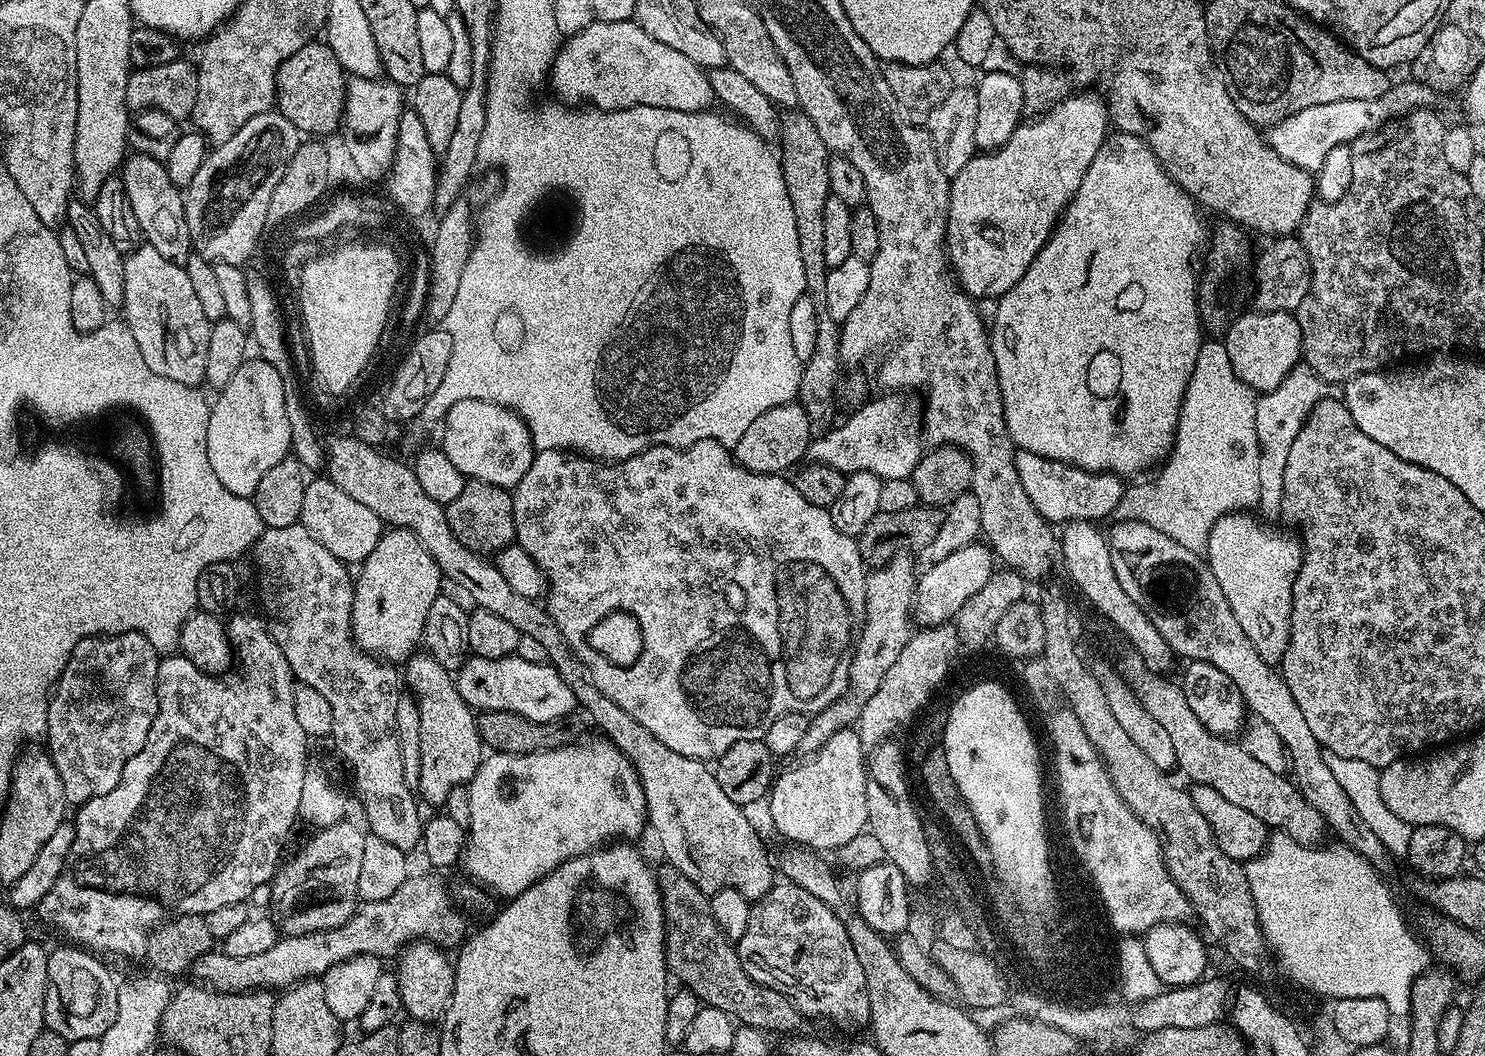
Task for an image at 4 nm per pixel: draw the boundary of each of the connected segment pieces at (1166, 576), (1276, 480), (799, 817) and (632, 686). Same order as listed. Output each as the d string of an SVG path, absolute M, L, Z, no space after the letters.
M1125 520L1113 523L1112 532L1107 533L1110 546L1110 562L1114 562L1114 574L1118 574L1118 582L1122 582L1122 590L1130 594L1132 601L1154 622L1158 634L1166 638L1166 642L1172 647L1177 657L1185 656L1185 661L1201 660L1207 664L1218 666L1238 686L1241 701L1250 709L1251 715L1257 721L1266 723L1271 729L1276 730L1278 737L1284 743L1287 759L1290 761L1290 772L1294 777L1294 783L1300 789L1300 793L1322 814L1325 825L1337 836L1343 847L1357 852L1363 860L1367 860L1373 868L1383 869L1383 864L1390 860L1382 842L1378 842L1378 834L1362 822L1358 810L1354 810L1354 804L1350 798L1346 798L1346 790L1342 790L1334 774L1330 774L1330 768L1324 761L1325 753L1320 747L1318 738L1310 731L1310 725L1306 723L1306 717L1302 710L1298 710L1298 702L1294 702L1294 694L1290 694L1290 686L1286 686L1283 676L1273 665L1266 663L1262 654L1254 650L1254 642L1246 638L1246 630L1242 630L1242 622L1234 618L1234 610L1230 610L1230 602L1226 602L1226 594L1222 594L1222 586L1218 586L1218 578L1214 578L1212 567L1201 553L1194 550L1186 550L1186 546L1178 546L1174 538L1166 538L1162 530L1154 530L1154 526L1142 523L1141 520Z
M1299 364L1287 374L1274 391L1263 393L1257 399L1255 430L1260 444L1258 512L1267 521L1272 522L1275 521L1274 518L1281 517L1281 502L1285 494L1286 461L1306 418L1318 401L1337 397L1339 392L1337 385L1326 383L1312 367Z
M855 727L844 728L841 732L835 732L830 738L830 742L826 742L826 746L822 746L814 753L805 764L800 764L797 768L788 768L779 773L775 777L770 789L770 795L767 797L768 816L772 819L772 824L776 827L776 832L780 836L785 836L788 842L796 846L803 846L809 850L815 850L817 853L825 854L831 850L838 850L842 846L846 846L846 842L850 842L850 838L858 838L860 832L865 831L868 826L868 811L866 810L866 782L868 781L868 769L866 767L866 749L859 740L859 734Z
M699 440L690 445L689 448L654 446L642 450L636 456L631 456L619 462L601 462L593 460L584 454L573 454L568 450L542 450L535 453L533 464L523 475L522 480L514 487L512 505L514 506L514 522L516 523L515 543L520 544L522 550L526 550L526 554L530 554L530 558L534 558L537 566L544 571L544 579L547 584L546 592L547 596L549 595L548 600L546 599L546 610L554 618L562 638L566 638L566 642L574 656L583 663L588 661L588 652L586 652L586 648L582 644L582 632L586 632L608 610L612 610L612 608L630 608L632 612L636 612L636 616L640 616L640 622L642 622L642 628L644 628L644 660L640 662L640 672L638 674L628 674L628 678L592 681L594 686L598 686L601 694L606 698L610 698L610 702L618 702L618 706L622 706L622 710L626 710L626 714L630 714L630 718L634 718L634 722L646 726L646 730L650 730L650 734L654 734L654 738L658 738L658 742L662 742L662 746L674 750L674 754L682 754L705 762L715 761L722 754L726 754L726 750L730 750L730 746L734 746L734 742L763 740L766 730L770 730L770 725L774 723L774 718L782 718L782 714L790 714L791 712L818 713L849 691L848 679L850 678L850 666L852 665L852 649L858 639L858 633L864 623L864 615L866 614L866 582L864 581L866 565L860 553L857 537L842 534L842 530L838 530L838 526L834 526L831 511L814 506L814 502L806 502L806 498L802 498L802 494L798 494L795 483L787 475L752 472L748 468L737 464L735 455L725 445L719 444L717 440Z

